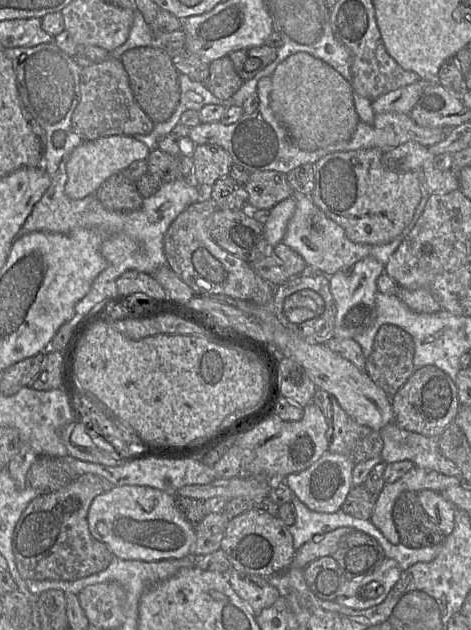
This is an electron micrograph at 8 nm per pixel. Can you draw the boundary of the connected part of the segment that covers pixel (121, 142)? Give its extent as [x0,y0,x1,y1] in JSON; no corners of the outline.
[65,135,150,199]

